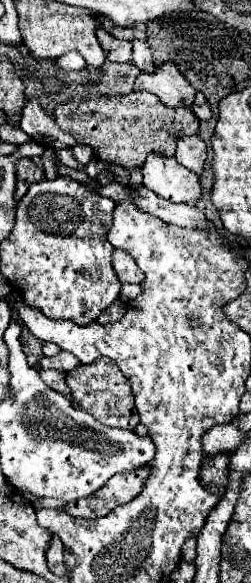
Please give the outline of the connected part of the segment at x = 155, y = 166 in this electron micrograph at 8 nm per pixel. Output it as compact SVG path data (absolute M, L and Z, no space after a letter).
M151 153L143 165L143 185L171 203L193 203L201 199L199 177L179 165L175 157Z

